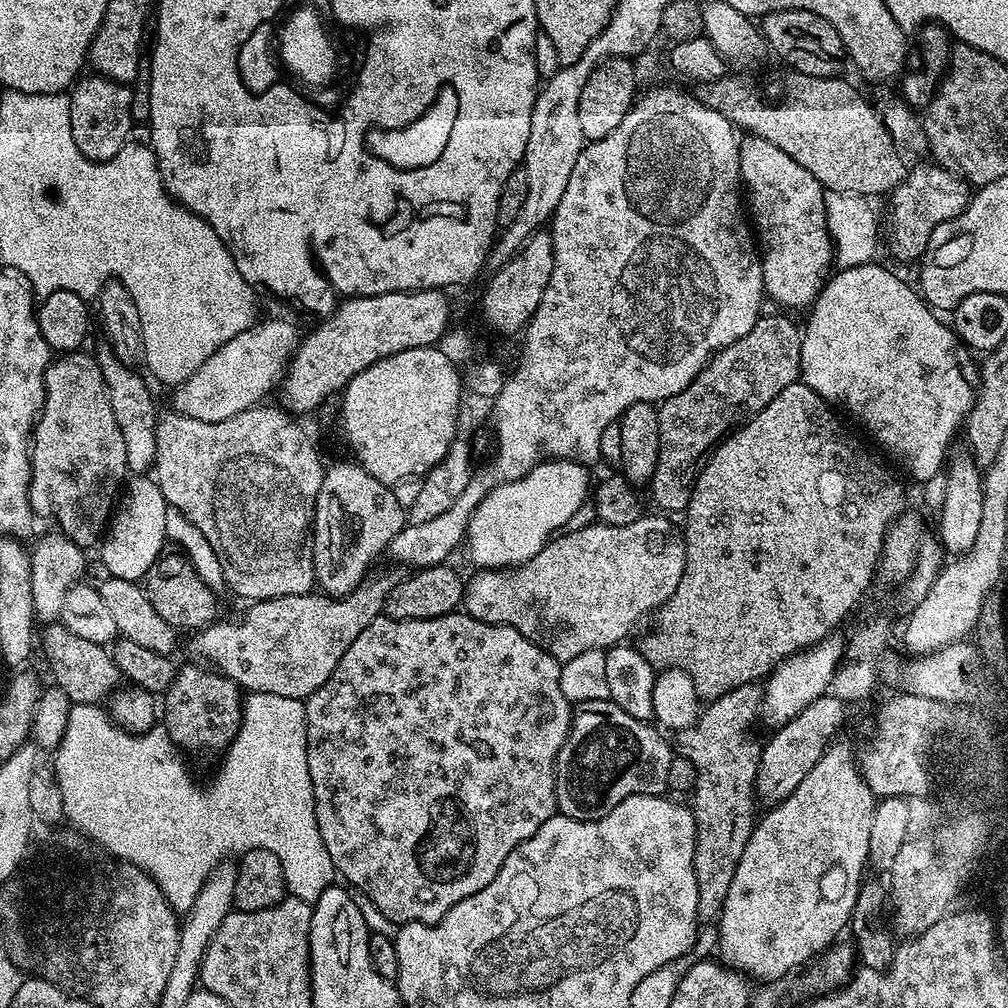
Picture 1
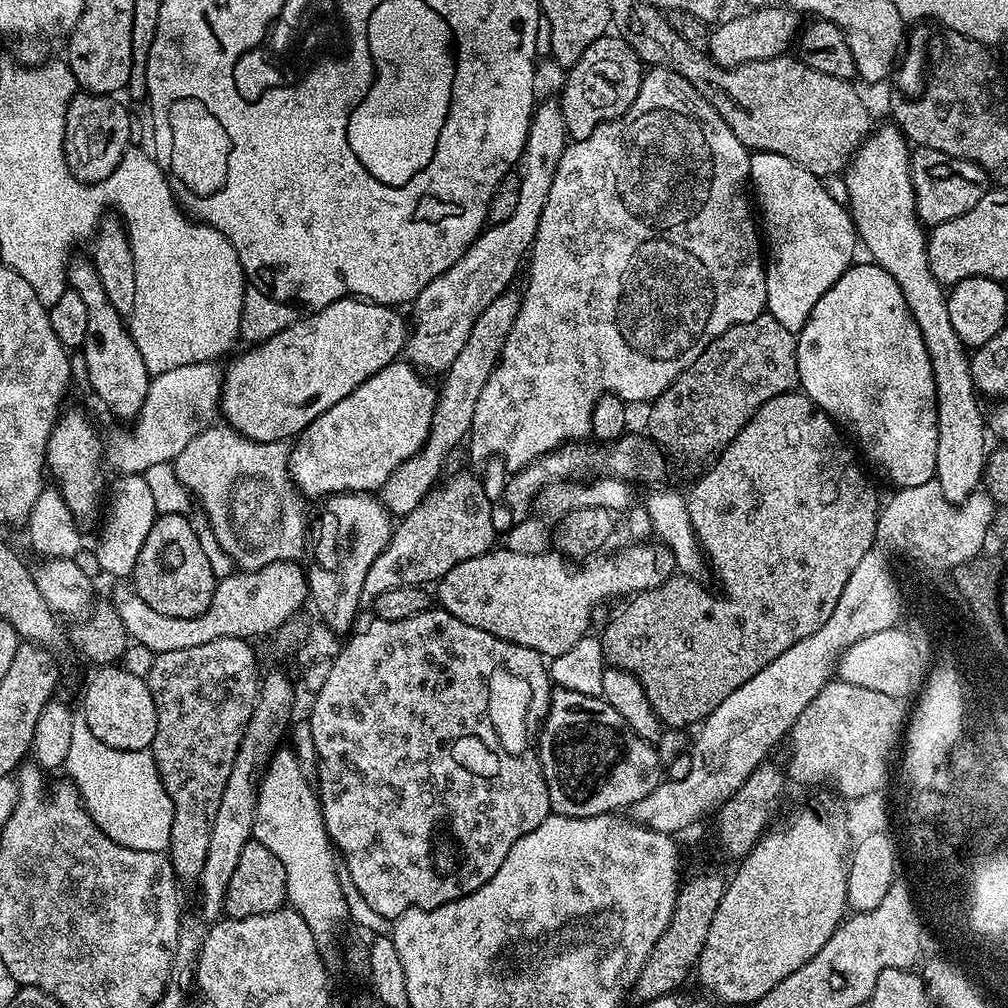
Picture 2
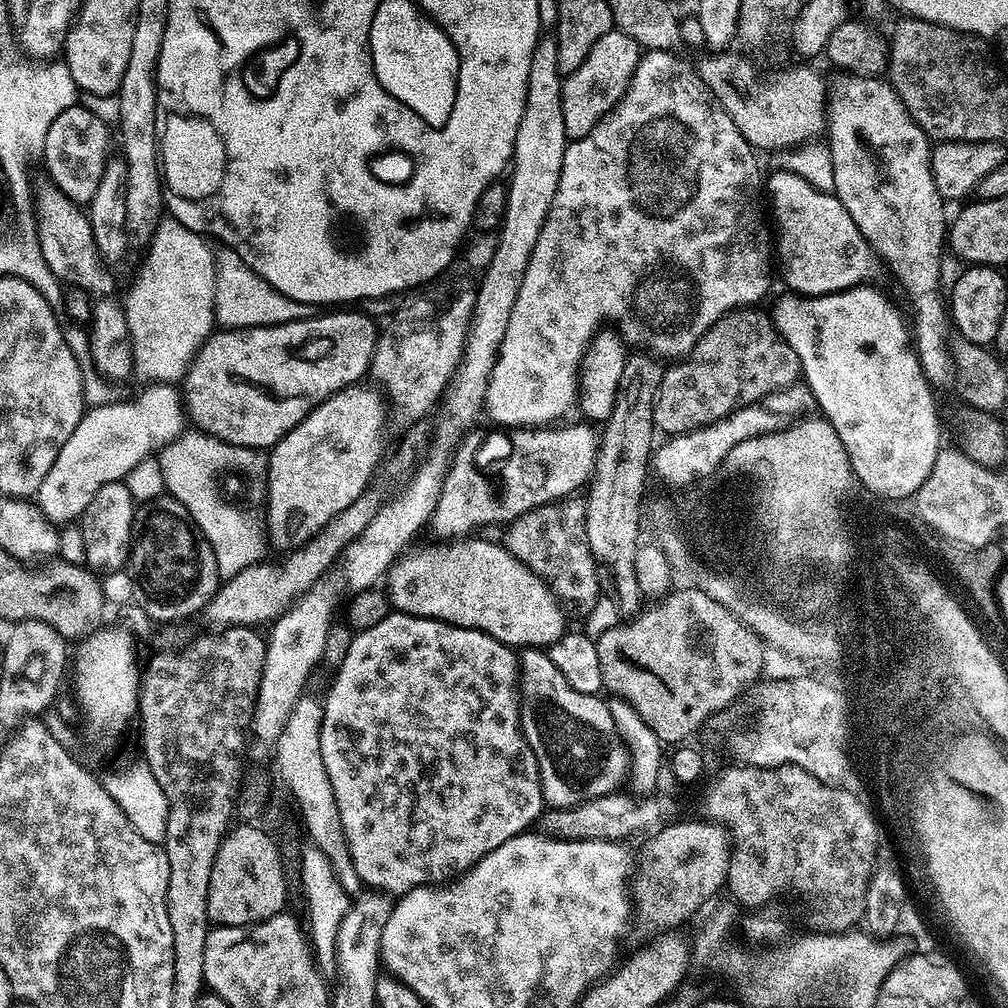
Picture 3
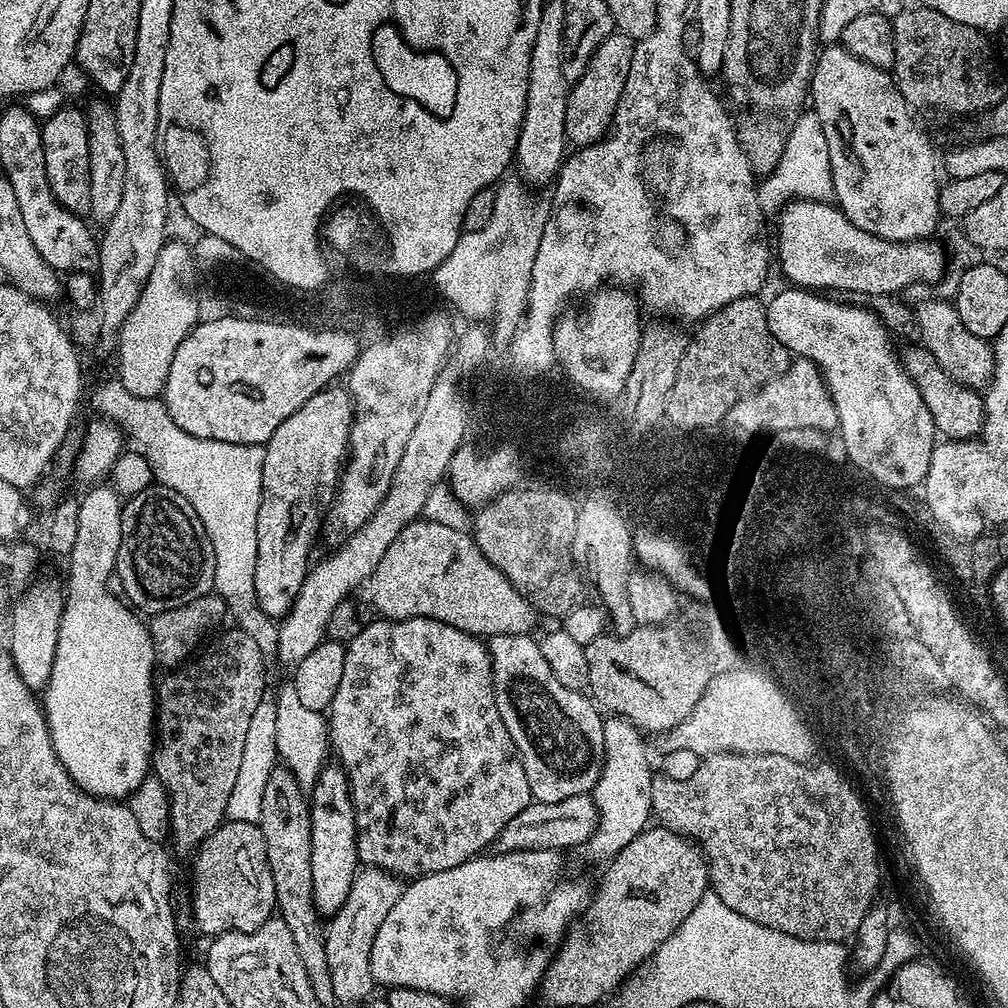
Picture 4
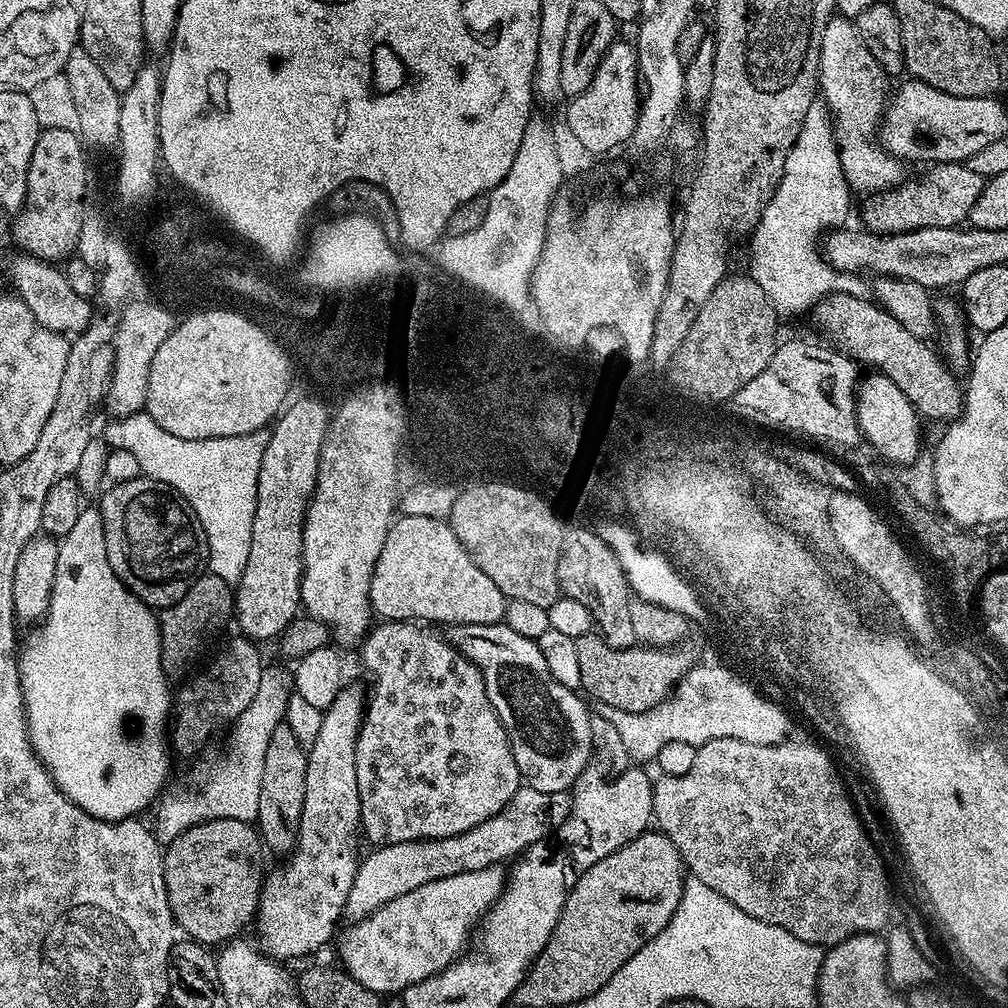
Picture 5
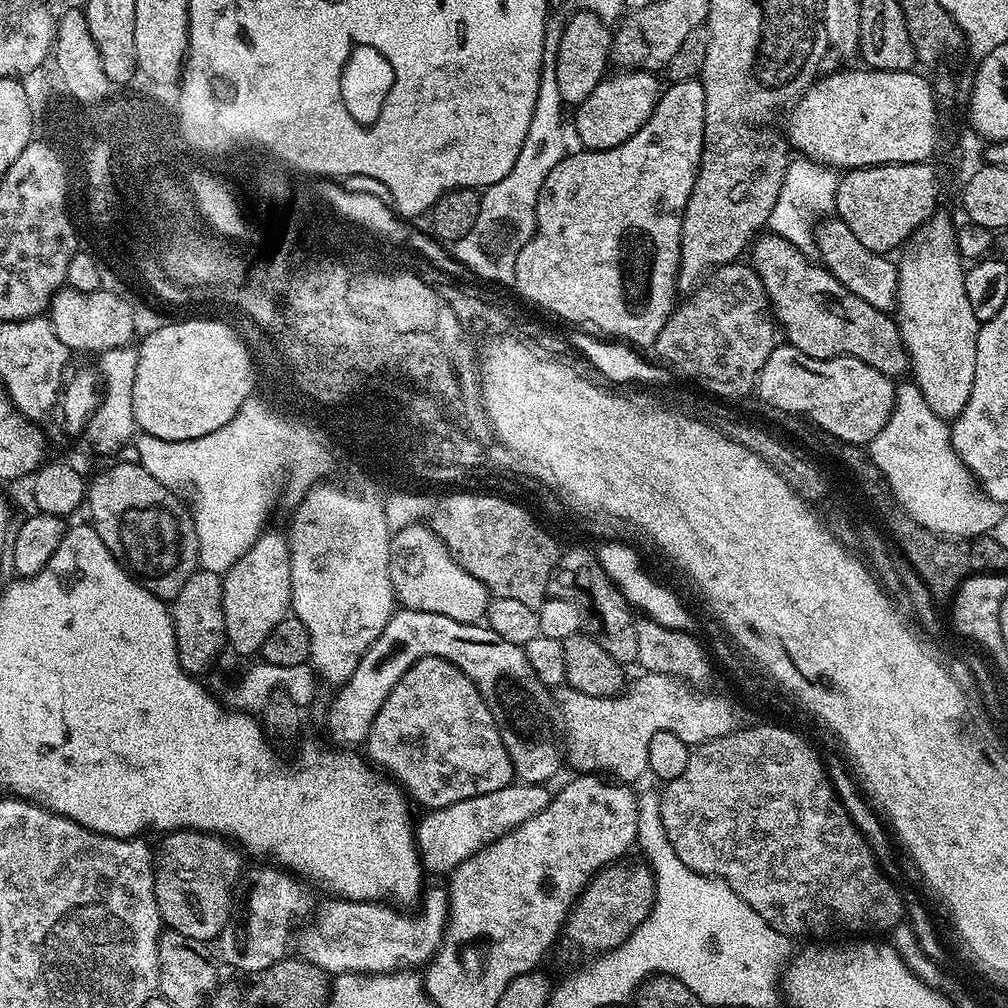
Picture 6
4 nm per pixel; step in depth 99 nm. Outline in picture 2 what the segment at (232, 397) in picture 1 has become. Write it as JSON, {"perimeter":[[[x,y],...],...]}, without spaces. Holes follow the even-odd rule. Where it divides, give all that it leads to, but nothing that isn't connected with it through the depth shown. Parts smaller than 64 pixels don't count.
{"perimeter":[[[216,362],[178,366],[178,370],[155,373],[149,379],[146,402],[142,402],[142,410],[134,417],[133,428],[106,436],[107,467],[111,471],[113,468],[116,474],[144,474],[150,466],[172,464],[196,435],[217,423],[221,383],[222,368]]]}

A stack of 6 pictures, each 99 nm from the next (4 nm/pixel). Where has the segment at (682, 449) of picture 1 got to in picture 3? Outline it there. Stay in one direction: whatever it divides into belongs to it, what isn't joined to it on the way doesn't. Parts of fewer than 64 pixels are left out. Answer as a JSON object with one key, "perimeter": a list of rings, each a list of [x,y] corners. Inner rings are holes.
{"perimeter":[[[749,306],[729,312],[727,316],[714,322],[714,326],[710,326],[710,330],[702,334],[702,338],[698,338],[687,356],[664,368],[664,377],[656,387],[660,391],[660,402],[654,402],[652,411],[652,423],[659,431],[661,428],[664,434],[679,434],[693,432],[695,428],[705,428],[735,412],[738,405],[759,404],[771,397],[775,388],[788,388],[795,380],[801,379],[798,354],[794,354],[794,350],[790,350],[787,342],[780,337],[771,315],[767,311],[756,311],[760,310]]]}

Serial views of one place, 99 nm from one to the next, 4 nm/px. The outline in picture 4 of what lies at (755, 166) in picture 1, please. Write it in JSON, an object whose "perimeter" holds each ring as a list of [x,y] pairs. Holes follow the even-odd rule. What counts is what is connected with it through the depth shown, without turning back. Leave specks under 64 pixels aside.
{"perimeter":[[[794,199],[779,213],[778,258],[795,287],[805,290],[838,288],[871,298],[897,295],[911,284],[932,284],[946,268],[943,248],[932,238],[895,241],[878,238],[849,222],[843,212],[827,201]]]}

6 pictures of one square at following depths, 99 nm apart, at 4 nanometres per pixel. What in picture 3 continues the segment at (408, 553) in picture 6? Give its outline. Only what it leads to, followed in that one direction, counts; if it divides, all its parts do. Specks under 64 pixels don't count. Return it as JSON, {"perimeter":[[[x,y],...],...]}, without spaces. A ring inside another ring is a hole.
{"perimeter":[[[458,538],[453,542],[438,542],[434,548],[424,548],[421,552],[405,554],[388,569],[386,577],[386,591],[391,607],[397,612],[405,612],[411,616],[425,616],[431,620],[441,620],[447,624],[453,624],[459,628],[473,628],[479,632],[485,632],[490,638],[494,638],[498,642],[508,645],[513,650],[523,650],[525,648],[547,649],[548,645],[558,642],[558,638],[562,638],[566,631],[564,625],[564,608],[555,592],[548,587],[547,581],[539,576],[534,570],[527,568],[521,560],[516,558],[514,554],[510,554],[503,543],[492,540],[476,540],[480,538]]]}

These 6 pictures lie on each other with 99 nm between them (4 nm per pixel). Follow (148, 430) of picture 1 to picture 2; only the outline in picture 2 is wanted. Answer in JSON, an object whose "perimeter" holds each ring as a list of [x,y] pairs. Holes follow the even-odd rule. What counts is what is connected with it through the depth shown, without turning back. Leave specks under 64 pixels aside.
{"perimeter":[[[88,258],[76,259],[68,261],[68,284],[71,291],[82,294],[82,302],[86,302],[86,342],[82,351],[86,358],[87,387],[92,388],[93,394],[118,419],[131,421],[142,410],[142,402],[146,402],[150,373],[146,370],[146,362],[142,362],[142,354],[126,318],[110,306],[110,298],[106,298],[106,290],[102,290],[96,265]]]}

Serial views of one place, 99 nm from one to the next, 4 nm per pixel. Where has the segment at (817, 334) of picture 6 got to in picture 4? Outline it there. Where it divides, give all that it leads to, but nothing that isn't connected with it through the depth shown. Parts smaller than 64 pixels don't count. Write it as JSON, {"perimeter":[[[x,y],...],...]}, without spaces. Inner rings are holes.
{"perimeter":[[[908,346],[902,352],[904,373],[918,386],[918,394],[922,394],[922,402],[926,402],[926,410],[930,410],[930,418],[934,422],[937,433],[944,440],[971,440],[979,437],[984,427],[984,397],[975,388],[968,388],[958,382],[938,366],[934,354],[930,354],[923,346]]]}

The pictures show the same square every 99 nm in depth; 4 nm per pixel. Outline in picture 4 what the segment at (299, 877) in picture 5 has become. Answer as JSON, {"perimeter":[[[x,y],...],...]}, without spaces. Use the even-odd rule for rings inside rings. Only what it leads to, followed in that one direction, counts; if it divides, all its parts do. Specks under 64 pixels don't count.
{"perimeter":[[[324,766],[310,788],[312,820],[312,853],[310,866],[313,878],[313,902],[321,917],[330,918],[346,902],[354,882],[360,855],[356,852],[356,808],[348,788],[348,774],[339,766]]]}

